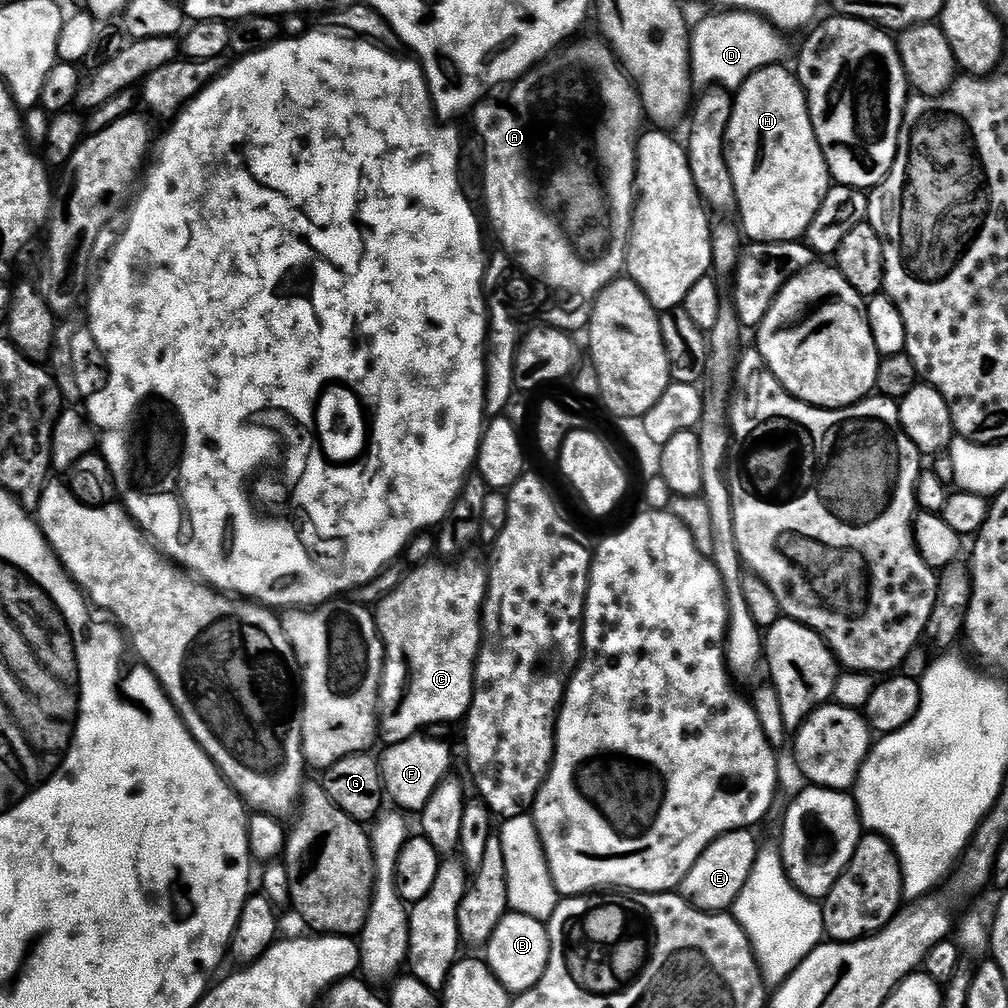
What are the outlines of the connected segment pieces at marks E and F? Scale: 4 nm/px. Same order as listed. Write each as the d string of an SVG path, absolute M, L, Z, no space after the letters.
M737 828L734 832L727 832L720 836L700 855L698 862L686 874L680 883L678 892L685 900L689 900L695 908L703 912L723 912L731 909L736 903L738 894L742 894L742 886L746 886L746 878L750 878L750 870L756 861L758 843L755 831Z
M417 734L397 744L389 744L379 757L380 779L383 791L393 800L397 809L405 813L420 814L430 802L431 796L446 780L452 768L452 748L444 740L432 734Z

